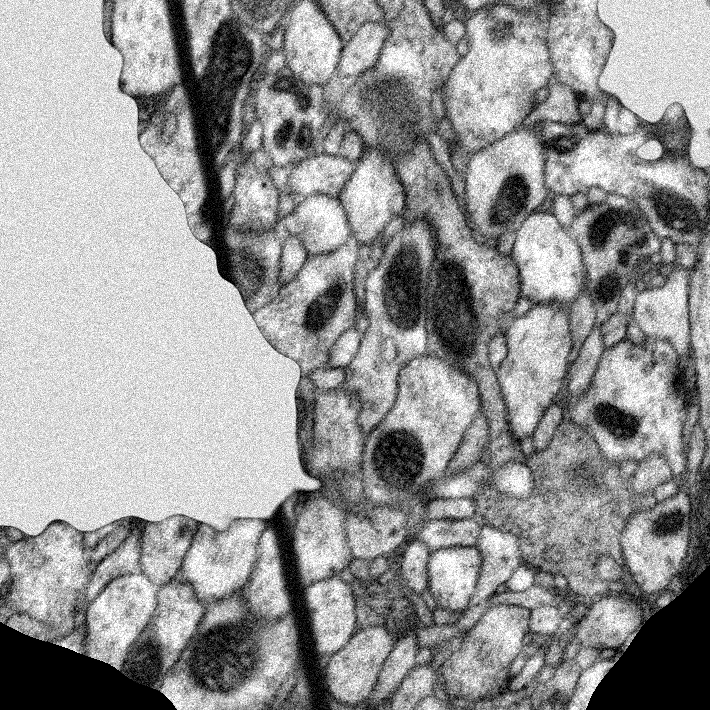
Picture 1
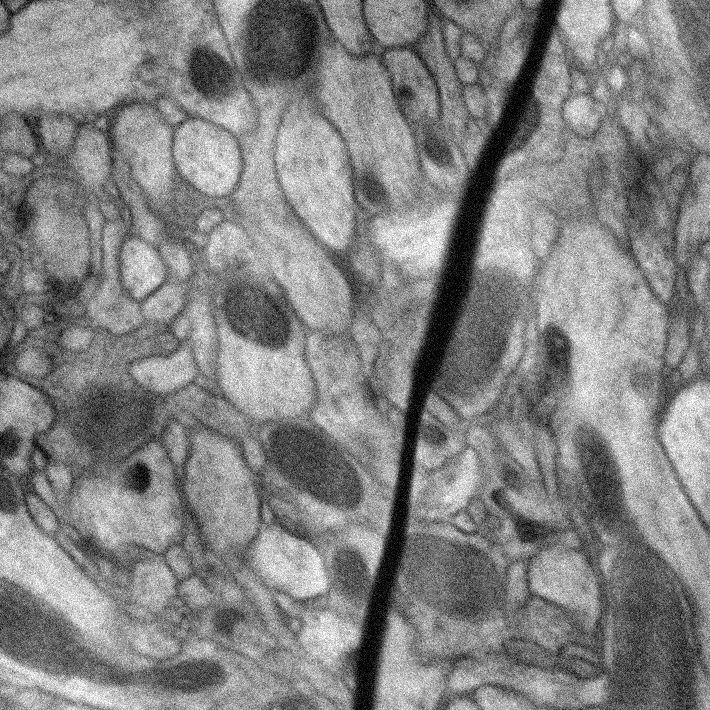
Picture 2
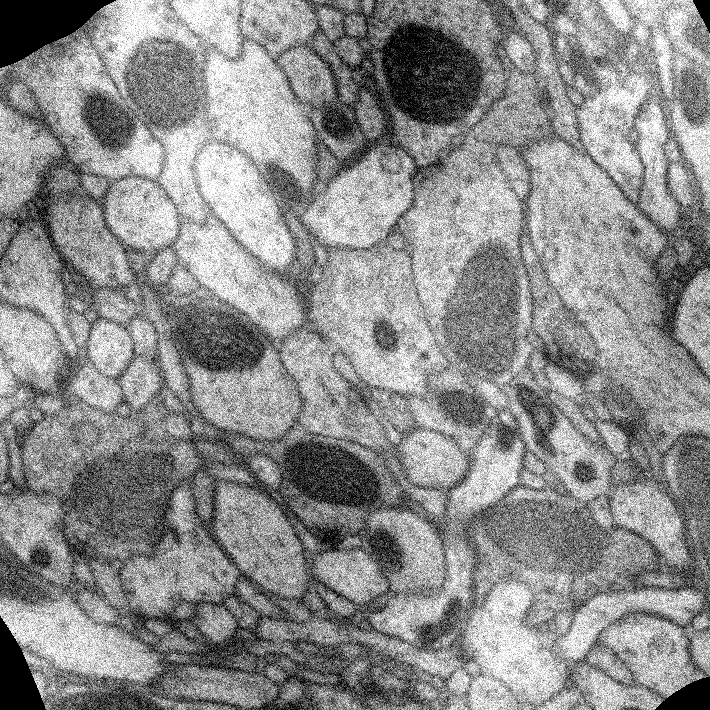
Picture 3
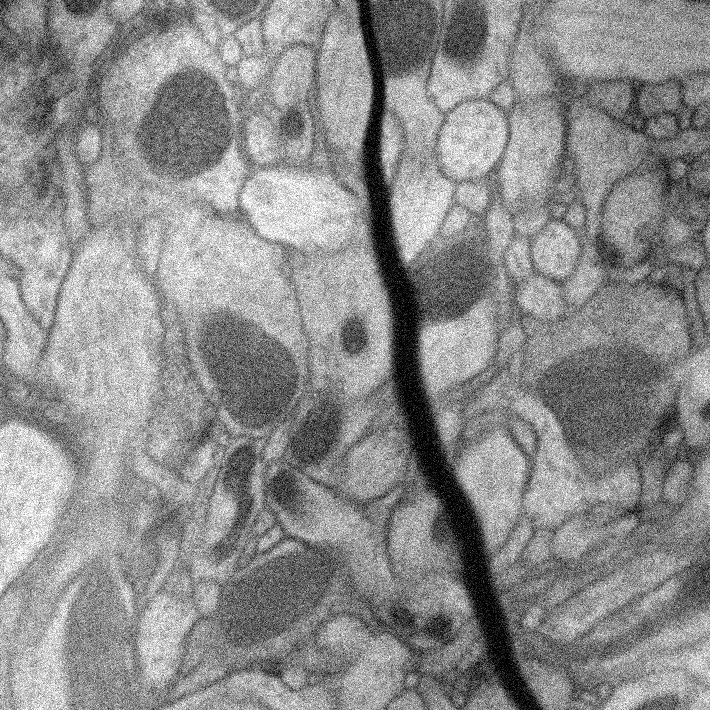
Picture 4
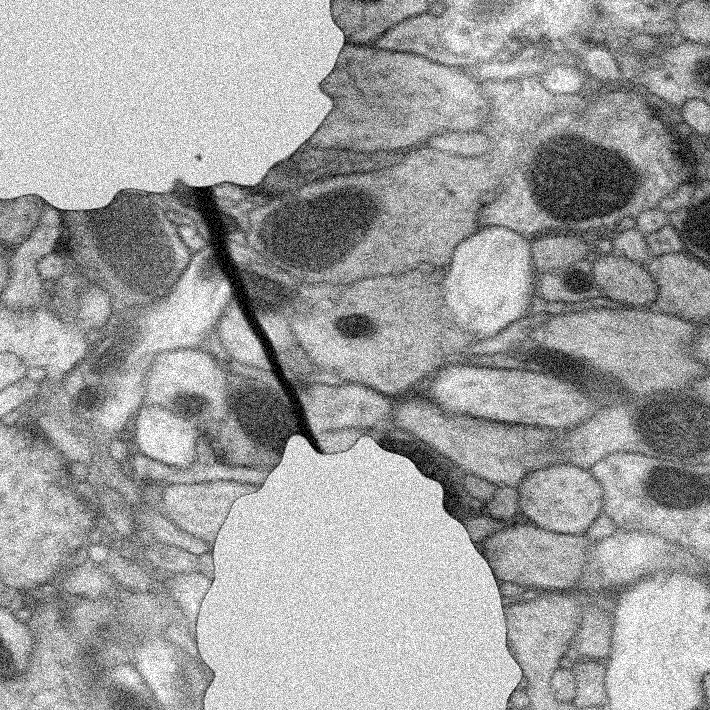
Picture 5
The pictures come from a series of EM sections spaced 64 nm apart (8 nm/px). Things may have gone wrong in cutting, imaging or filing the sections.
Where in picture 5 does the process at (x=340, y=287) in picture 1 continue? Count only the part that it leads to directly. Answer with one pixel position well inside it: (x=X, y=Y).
(x=388, y=330)

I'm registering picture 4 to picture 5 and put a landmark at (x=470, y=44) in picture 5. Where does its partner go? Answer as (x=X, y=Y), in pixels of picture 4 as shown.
(x=49, y=237)

